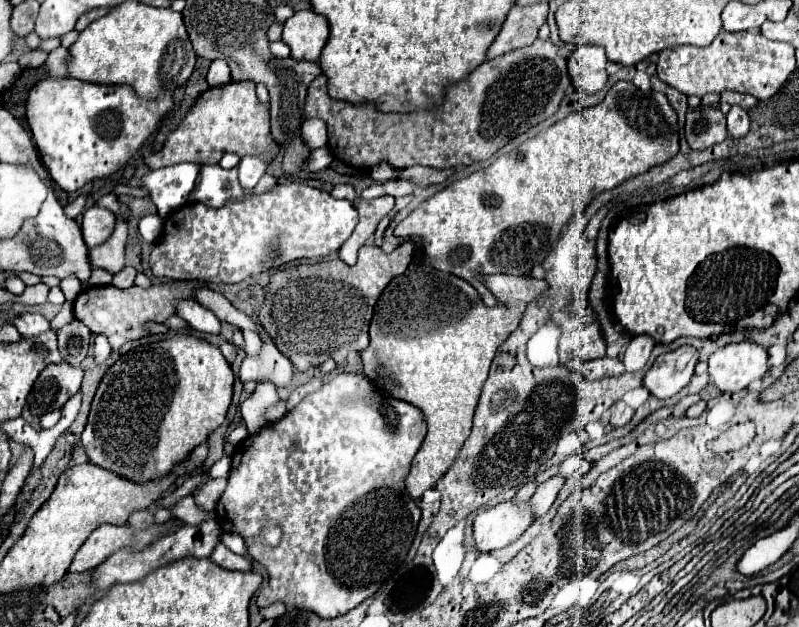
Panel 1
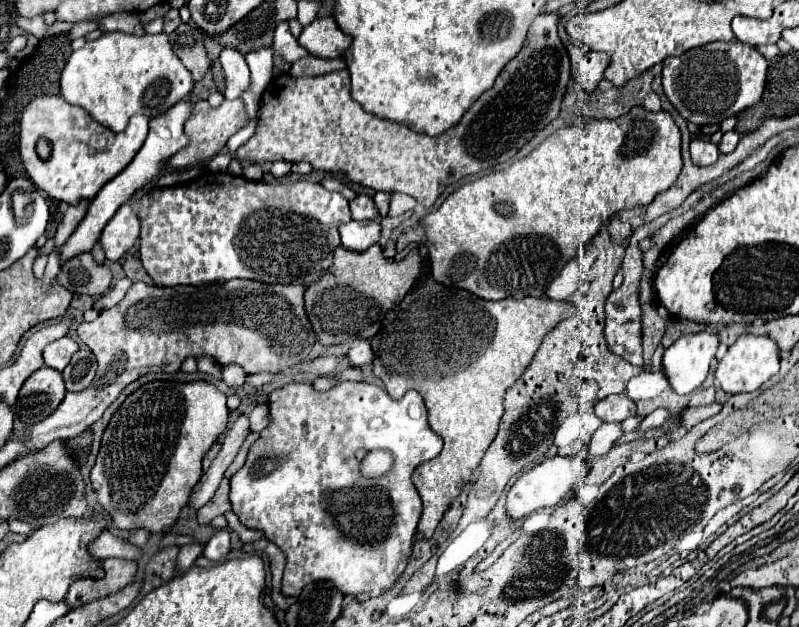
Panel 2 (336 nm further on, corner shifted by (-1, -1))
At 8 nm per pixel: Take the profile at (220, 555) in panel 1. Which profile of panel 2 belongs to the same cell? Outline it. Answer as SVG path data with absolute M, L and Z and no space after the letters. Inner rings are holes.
M221 529L221 531L217 531L211 539L209 539L209 543L205 545L205 549L203 549L203 555L207 557L207 559L211 559L211 561L221 561L221 559L225 559L227 557L227 553L229 553L229 531L227 529Z

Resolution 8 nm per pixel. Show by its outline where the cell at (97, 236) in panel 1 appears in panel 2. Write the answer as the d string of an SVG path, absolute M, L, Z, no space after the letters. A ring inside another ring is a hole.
M127 201L109 219L109 223L105 225L99 237L107 259L119 261L135 245L135 241L139 239L139 233L141 233L139 215L133 207L133 201Z

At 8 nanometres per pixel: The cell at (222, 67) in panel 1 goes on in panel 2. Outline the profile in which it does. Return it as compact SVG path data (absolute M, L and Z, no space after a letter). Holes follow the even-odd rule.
M223 49L219 55L223 75L225 75L225 99L231 99L231 89L235 89L233 95L243 95L251 87L249 67L239 51L235 49ZM239 91L239 93L237 93Z

